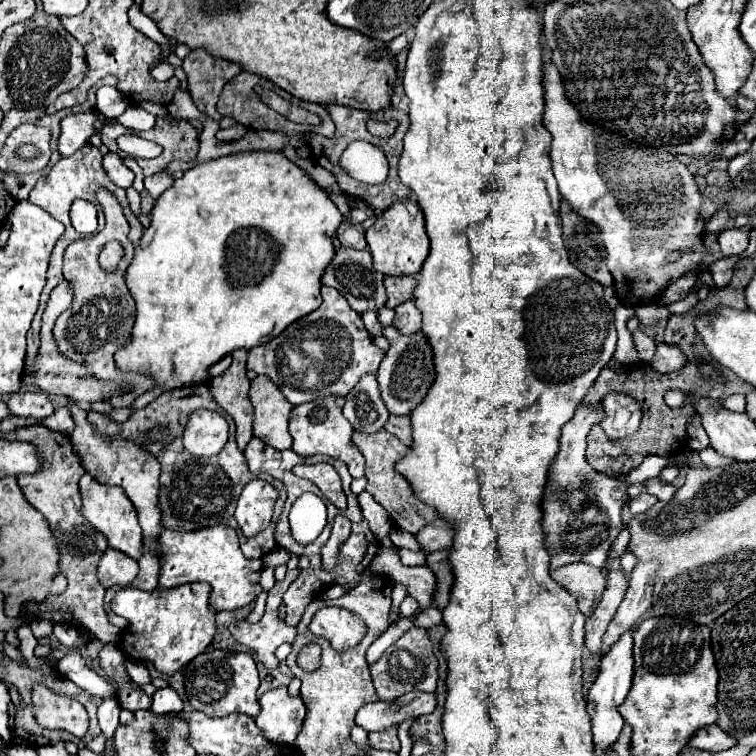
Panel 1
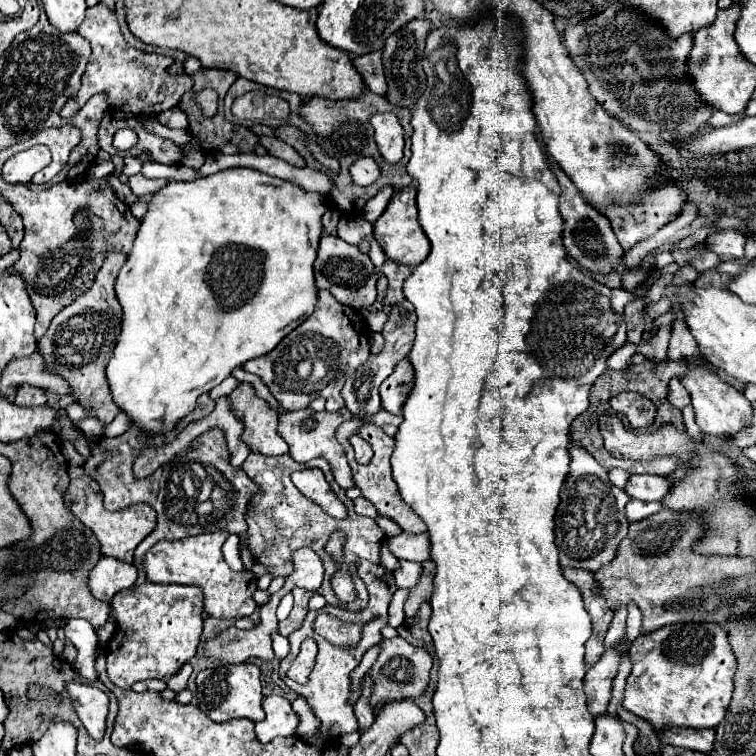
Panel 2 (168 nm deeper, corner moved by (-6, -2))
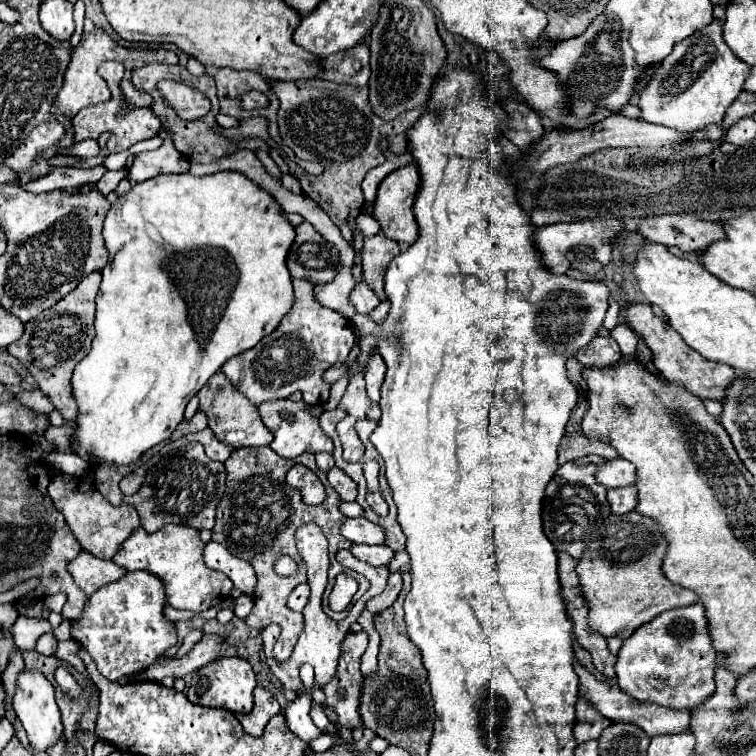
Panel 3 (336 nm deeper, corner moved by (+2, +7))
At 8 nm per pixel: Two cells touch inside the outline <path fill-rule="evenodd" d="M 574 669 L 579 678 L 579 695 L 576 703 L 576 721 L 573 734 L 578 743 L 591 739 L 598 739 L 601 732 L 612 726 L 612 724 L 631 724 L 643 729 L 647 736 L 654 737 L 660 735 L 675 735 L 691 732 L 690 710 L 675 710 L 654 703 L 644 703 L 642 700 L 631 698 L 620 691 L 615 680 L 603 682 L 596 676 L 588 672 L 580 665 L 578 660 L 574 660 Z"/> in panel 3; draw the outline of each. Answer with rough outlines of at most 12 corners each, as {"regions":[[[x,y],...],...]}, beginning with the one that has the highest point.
{"regions":[[[574,660],[579,695],[647,736],[691,732],[690,710],[644,703]],[[591,700],[576,703],[573,734],[578,743],[598,739],[614,724]]]}

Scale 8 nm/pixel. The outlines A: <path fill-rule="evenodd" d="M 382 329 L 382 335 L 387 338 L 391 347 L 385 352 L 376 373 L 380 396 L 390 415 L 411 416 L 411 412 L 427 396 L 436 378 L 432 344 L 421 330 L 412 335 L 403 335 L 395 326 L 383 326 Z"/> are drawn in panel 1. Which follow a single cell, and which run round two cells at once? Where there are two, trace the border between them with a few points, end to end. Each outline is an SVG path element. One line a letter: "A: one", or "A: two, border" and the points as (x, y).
A: one

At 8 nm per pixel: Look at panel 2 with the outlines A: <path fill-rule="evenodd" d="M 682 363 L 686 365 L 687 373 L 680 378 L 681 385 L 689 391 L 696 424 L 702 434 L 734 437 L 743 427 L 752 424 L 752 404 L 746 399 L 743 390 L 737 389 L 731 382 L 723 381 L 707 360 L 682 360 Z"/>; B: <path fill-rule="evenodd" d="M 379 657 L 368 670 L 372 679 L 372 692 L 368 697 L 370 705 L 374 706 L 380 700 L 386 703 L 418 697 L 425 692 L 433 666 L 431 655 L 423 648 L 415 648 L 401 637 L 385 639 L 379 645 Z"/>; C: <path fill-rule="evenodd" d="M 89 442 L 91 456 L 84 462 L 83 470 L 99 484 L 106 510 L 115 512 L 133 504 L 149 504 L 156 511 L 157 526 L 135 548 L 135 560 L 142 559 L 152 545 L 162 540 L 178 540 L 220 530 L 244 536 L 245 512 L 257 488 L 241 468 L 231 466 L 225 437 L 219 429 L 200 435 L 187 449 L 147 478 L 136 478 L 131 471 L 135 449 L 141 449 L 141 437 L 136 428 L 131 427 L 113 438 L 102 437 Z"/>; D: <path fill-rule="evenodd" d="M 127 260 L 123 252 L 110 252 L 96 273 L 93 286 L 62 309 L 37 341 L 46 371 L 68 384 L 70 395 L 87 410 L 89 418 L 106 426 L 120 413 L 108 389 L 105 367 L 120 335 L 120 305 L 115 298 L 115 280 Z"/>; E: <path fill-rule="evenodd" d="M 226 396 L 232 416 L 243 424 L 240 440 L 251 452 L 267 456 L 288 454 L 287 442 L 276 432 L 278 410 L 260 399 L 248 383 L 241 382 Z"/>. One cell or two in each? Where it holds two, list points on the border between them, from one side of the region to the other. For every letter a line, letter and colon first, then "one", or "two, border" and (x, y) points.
A: one
B: one
C: one
D: one
E: one

